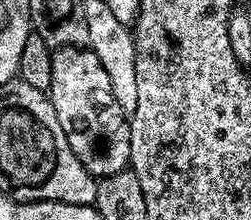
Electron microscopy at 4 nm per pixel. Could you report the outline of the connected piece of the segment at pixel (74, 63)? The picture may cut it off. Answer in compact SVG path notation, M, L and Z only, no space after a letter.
M59 48L53 52L51 84L47 95L55 106L59 126L63 126L63 134L67 134L71 150L75 150L75 156L89 173L100 178L124 172L130 167L129 116L119 102L115 102L111 78L107 78L107 70L92 48Z

